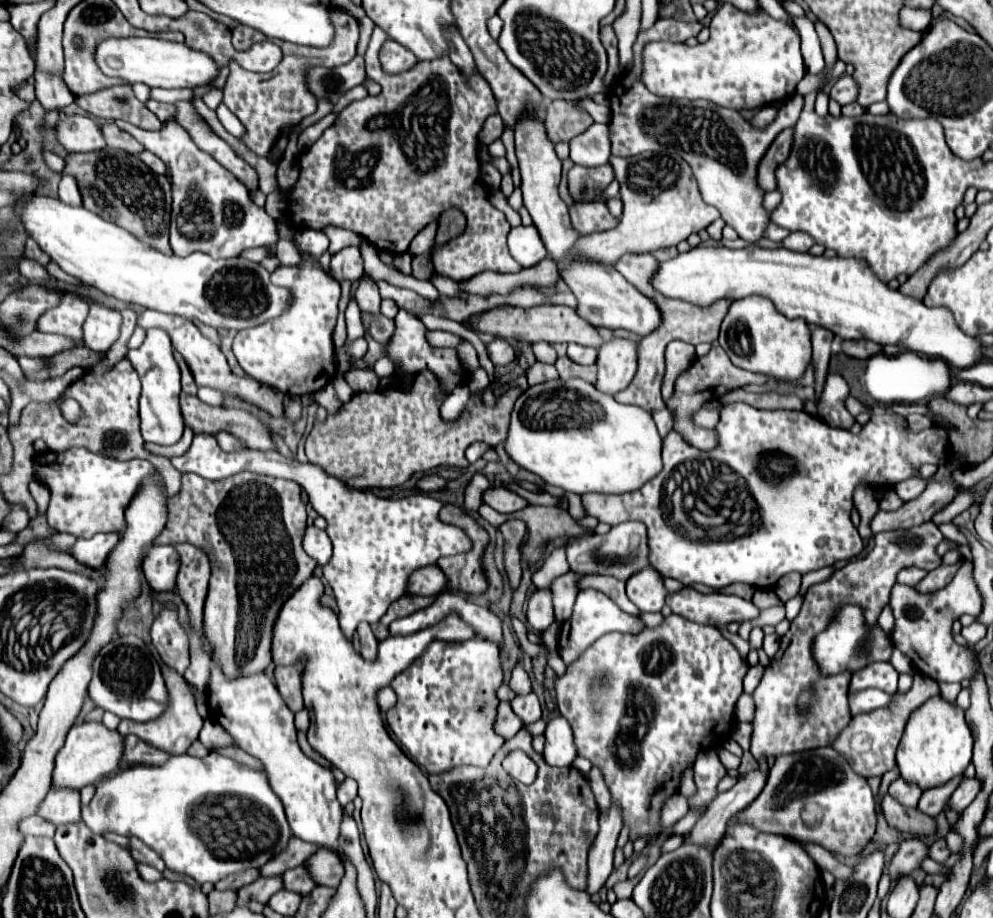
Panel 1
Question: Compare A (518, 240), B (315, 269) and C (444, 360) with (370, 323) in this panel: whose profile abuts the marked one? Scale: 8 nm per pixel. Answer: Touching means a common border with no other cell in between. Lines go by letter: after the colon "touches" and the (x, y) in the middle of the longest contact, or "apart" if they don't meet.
A: apart
B: apart
C: touches (393, 334)

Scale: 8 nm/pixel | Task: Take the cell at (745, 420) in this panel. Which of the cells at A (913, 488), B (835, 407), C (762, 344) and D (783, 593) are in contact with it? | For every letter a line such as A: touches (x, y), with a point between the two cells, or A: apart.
A: touches (903, 480)
B: touches (830, 425)
C: apart
D: touches (787, 574)

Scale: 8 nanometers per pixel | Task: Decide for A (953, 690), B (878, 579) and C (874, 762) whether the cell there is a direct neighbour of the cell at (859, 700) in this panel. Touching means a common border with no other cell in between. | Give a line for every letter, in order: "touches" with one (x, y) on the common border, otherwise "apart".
A: apart
B: touches (849, 706)
C: touches (875, 708)

